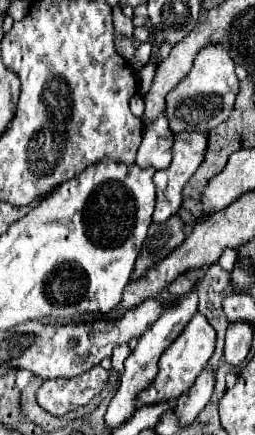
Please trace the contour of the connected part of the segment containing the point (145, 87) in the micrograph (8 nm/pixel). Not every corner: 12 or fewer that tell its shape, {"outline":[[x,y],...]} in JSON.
{"outline":[[149,63],[138,77],[141,95],[149,91],[155,66]]}

